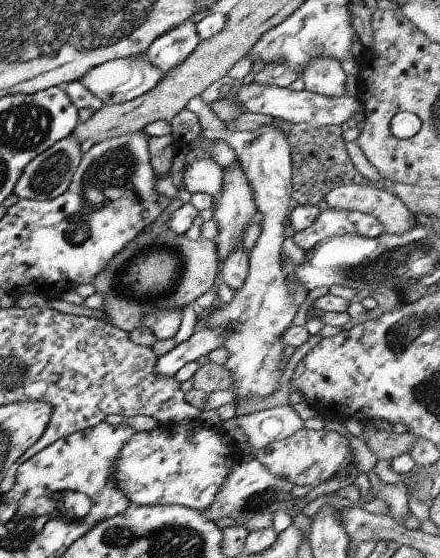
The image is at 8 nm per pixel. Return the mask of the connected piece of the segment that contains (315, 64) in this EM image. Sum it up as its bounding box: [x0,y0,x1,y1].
[299,56,345,97]

